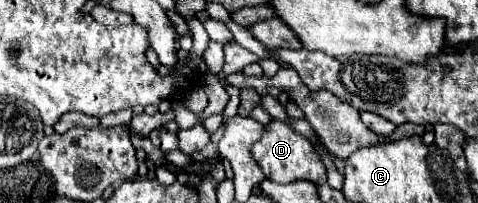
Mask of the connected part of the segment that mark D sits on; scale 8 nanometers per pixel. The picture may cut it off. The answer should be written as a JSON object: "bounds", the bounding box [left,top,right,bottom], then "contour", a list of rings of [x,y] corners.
{"bounds":[252,120,326,184],"contour":[[[270,120],[264,126],[262,138],[256,142],[256,146],[252,146],[252,158],[262,168],[264,176],[274,182],[296,182],[296,180],[308,180],[314,184],[326,182],[326,166],[322,164],[320,156],[308,142],[308,138],[298,134],[292,126],[288,126],[288,122],[282,120]]]}

